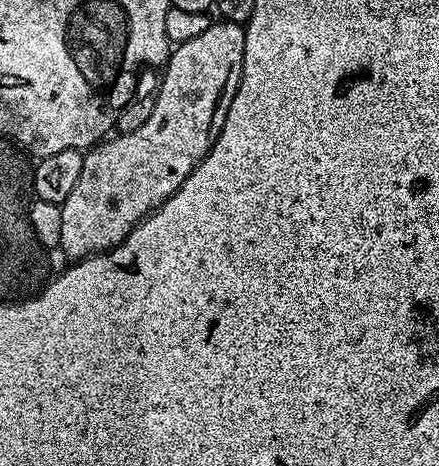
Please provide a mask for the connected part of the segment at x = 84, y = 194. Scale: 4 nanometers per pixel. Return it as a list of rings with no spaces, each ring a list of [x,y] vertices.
[[[224,20],[214,21],[207,28],[207,32],[202,32],[199,36],[195,36],[195,40],[179,42],[172,47],[169,60],[163,67],[159,100],[155,100],[155,108],[151,108],[151,116],[147,116],[147,120],[141,127],[135,128],[135,132],[127,132],[126,134],[118,133],[116,135],[117,138],[113,138],[114,136],[106,137],[104,140],[98,142],[96,146],[84,151],[83,172],[79,172],[79,180],[76,182],[75,188],[71,188],[71,196],[67,196],[67,200],[60,203],[60,208],[63,212],[63,236],[61,237],[59,247],[60,253],[65,253],[69,257],[69,260],[80,260],[88,258],[91,254],[101,254],[105,250],[117,246],[147,215],[158,210],[181,187],[183,180],[187,180],[187,176],[191,176],[191,172],[203,161],[207,156],[207,152],[211,152],[211,148],[223,128],[225,117],[227,116],[227,108],[231,108],[231,100],[241,83],[244,51],[245,26],[240,22],[227,22]]]

